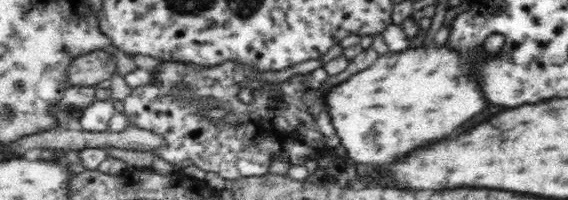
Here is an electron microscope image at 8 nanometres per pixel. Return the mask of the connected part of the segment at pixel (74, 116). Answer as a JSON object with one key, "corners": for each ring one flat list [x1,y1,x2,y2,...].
{"corners":[[69,85,64,92,64,96,56,104,52,104,48,111,54,115,54,119,58,120,59,124,68,124,72,120,79,120,82,110,96,101,95,89,94,86]]}

